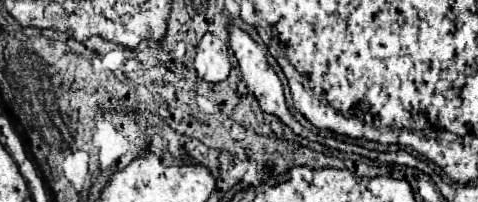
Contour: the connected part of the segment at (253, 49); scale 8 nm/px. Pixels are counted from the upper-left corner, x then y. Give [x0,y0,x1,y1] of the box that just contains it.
[228,24,316,140]

